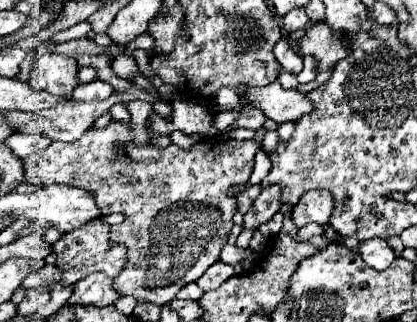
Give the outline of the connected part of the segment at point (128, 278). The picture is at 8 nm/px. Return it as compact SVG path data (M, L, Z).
M110 122L106 128L102 130L96 130L96 128L90 128L80 140L76 142L62 142L61 140L50 140L48 136L44 136L44 146L46 150L40 150L28 158L24 158L24 178L26 182L32 182L34 186L50 186L50 184L66 184L66 186L74 186L74 188L82 188L82 190L88 190L92 194L92 198L96 198L96 204L100 206L100 212L102 214L112 214L112 212L122 212L126 216L126 220L118 226L112 226L112 242L116 244L124 244L128 248L128 262L126 262L126 268L122 270L122 274L114 280L114 290L120 294L120 296L132 296L136 302L148 302L148 304L156 304L156 306L164 306L168 304L170 300L176 298L176 294L190 282L196 282L212 264L216 264L220 260L220 250L224 248L226 244L226 238L232 230L232 216L234 212L238 210L236 206L236 194L230 194L230 188L240 188L244 190L244 186L248 184L248 178L250 178L250 172L252 172L252 166L254 166L254 154L262 148L262 144L258 140L230 140L230 138L220 138L220 136L212 136L212 138L204 138L196 144L192 144L190 150L184 150L184 148L178 148L174 144L166 146L166 148L160 148L160 146L154 146L154 144L144 144L144 146L136 146L134 140L132 140L132 126L130 122Z

